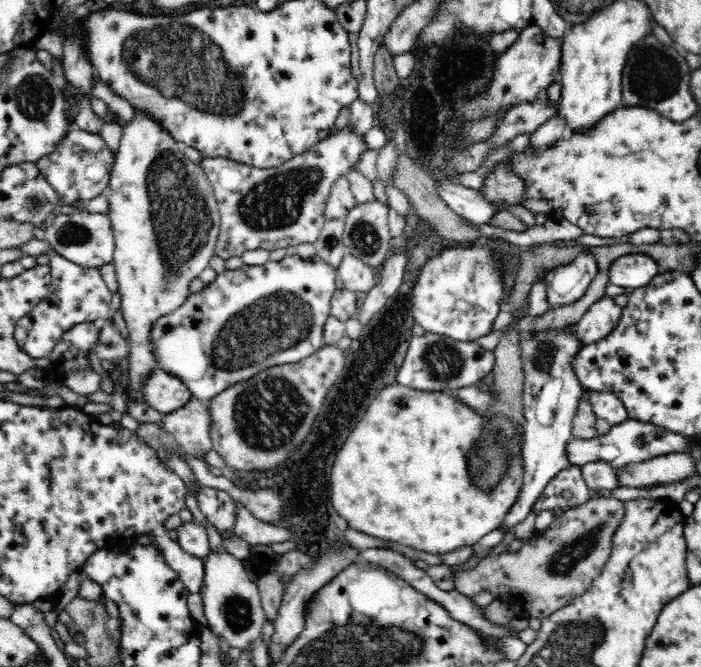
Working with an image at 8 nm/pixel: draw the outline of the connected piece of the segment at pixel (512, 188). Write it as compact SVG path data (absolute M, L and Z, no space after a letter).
M520 134L512 140L507 157L498 161L483 176L481 187L477 190L488 204L498 210L508 206L526 208L526 181L510 167L510 164L514 154L525 152L528 137L529 134Z

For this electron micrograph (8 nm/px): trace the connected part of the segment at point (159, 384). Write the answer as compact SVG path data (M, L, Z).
M158 368L148 380L142 395L154 410L163 415L182 408L193 396L180 378Z

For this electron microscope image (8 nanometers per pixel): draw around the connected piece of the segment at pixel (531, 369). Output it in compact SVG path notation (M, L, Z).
M575 324L564 328L548 328L528 333L520 340L520 358L524 387L522 387L524 427L524 486L516 504L510 508L502 527L507 531L524 520L531 512L531 506L544 490L549 480L560 470L568 468L566 444L572 438L572 421L578 401L585 390L575 372L576 356L583 350L581 336L575 334Z

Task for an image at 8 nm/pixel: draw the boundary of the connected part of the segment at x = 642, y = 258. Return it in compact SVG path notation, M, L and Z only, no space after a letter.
M635 252L619 256L607 270L610 284L640 289L660 273L660 266L652 256Z

